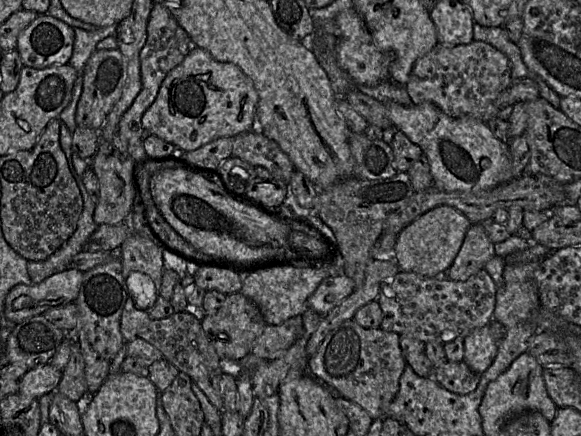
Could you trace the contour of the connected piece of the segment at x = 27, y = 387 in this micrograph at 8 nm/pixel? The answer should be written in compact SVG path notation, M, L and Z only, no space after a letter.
M46 363L29 369L19 380L18 394L25 398L39 399L42 395L55 392L62 378L62 371Z

